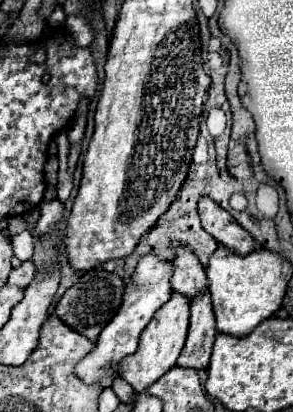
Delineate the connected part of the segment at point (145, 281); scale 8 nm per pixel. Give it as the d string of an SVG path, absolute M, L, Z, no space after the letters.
M147 255L137 263L137 269L135 269L135 273L131 277L131 283L135 287L131 287L131 283L125 285L123 301L121 301L119 311L115 313L111 323L103 329L103 333L99 335L99 339L95 343L95 349L87 355L87 359L81 359L77 363L77 367L75 367L75 375L79 379L83 379L83 383L97 383L101 387L111 387L113 381L117 377L121 377L119 363L127 355L133 355L137 351L141 331L149 325L149 321L153 319L155 311L161 309L169 301L169 297L173 293L171 275L173 275L173 263L169 259Z

